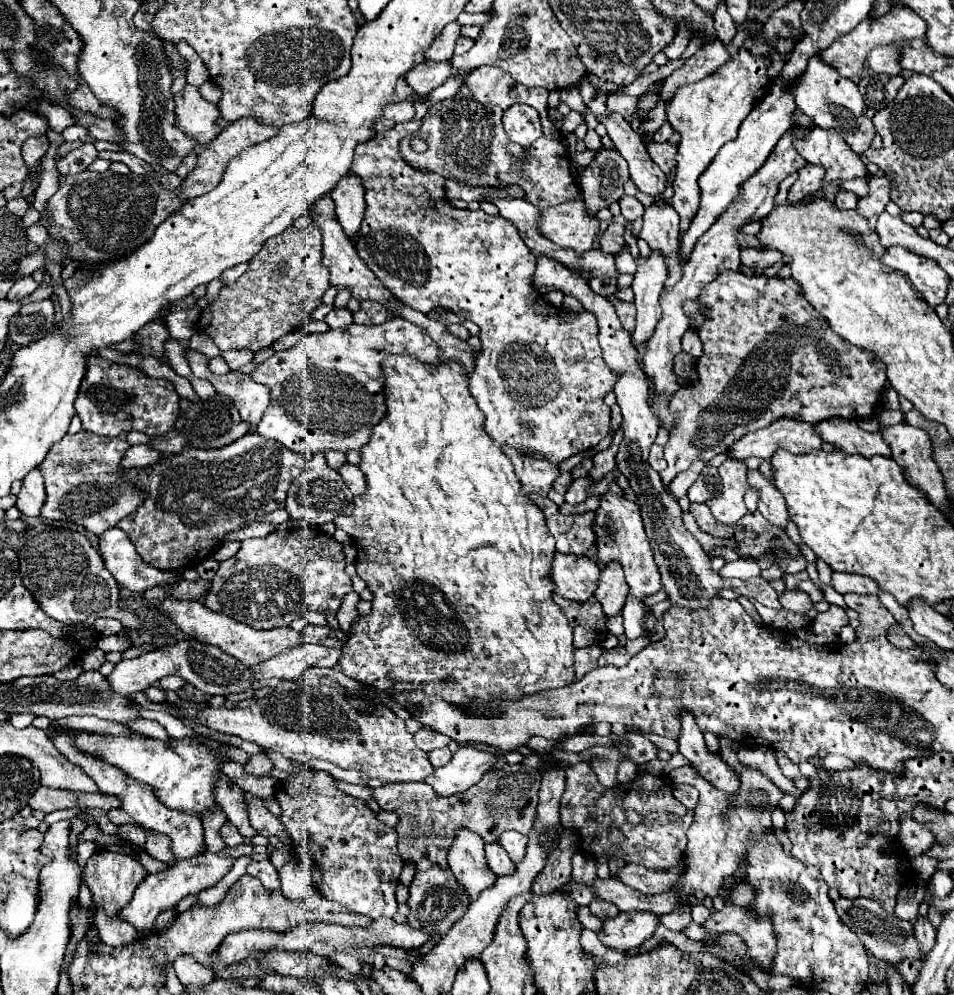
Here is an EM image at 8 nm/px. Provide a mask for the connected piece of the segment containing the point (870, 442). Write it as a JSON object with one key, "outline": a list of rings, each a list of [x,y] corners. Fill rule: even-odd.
{"outline":[[[829,418],[815,424],[815,432],[821,440],[833,444],[835,450],[843,450],[847,454],[861,454],[861,456],[885,456],[889,458],[889,446],[885,444],[881,430],[875,434],[869,434],[857,426],[855,420],[845,418]]]}

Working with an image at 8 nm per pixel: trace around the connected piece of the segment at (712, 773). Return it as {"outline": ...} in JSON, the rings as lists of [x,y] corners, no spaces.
{"outline":[[[681,708],[681,732],[679,732],[679,752],[691,762],[695,772],[711,782],[717,790],[725,792],[729,798],[739,792],[741,780],[739,772],[725,764],[717,752],[711,752],[703,740],[703,732],[693,720],[687,708]]]}

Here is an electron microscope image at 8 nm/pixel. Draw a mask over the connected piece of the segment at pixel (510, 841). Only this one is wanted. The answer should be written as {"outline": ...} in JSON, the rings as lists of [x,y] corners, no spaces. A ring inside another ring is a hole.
{"outline":[[[505,831],[497,838],[497,842],[505,848],[505,852],[509,854],[509,858],[515,864],[523,860],[523,856],[526,854],[527,836],[523,836],[516,831]]]}

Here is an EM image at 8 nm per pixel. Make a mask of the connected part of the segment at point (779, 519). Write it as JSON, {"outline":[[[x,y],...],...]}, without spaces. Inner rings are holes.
{"outline":[[[749,470],[749,484],[753,484],[753,490],[757,490],[761,494],[759,498],[759,512],[777,528],[785,528],[789,522],[789,514],[787,514],[787,504],[785,498],[781,496],[781,492],[777,488],[773,488],[769,484],[769,480],[765,480],[761,476],[761,472],[757,470]]]}

